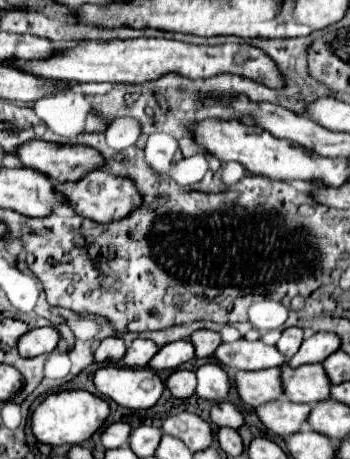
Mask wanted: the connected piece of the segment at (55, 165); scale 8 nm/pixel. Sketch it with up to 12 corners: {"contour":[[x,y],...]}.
{"contour":[[32,140],[18,148],[24,166],[54,182],[76,182],[104,166],[90,146]]}

